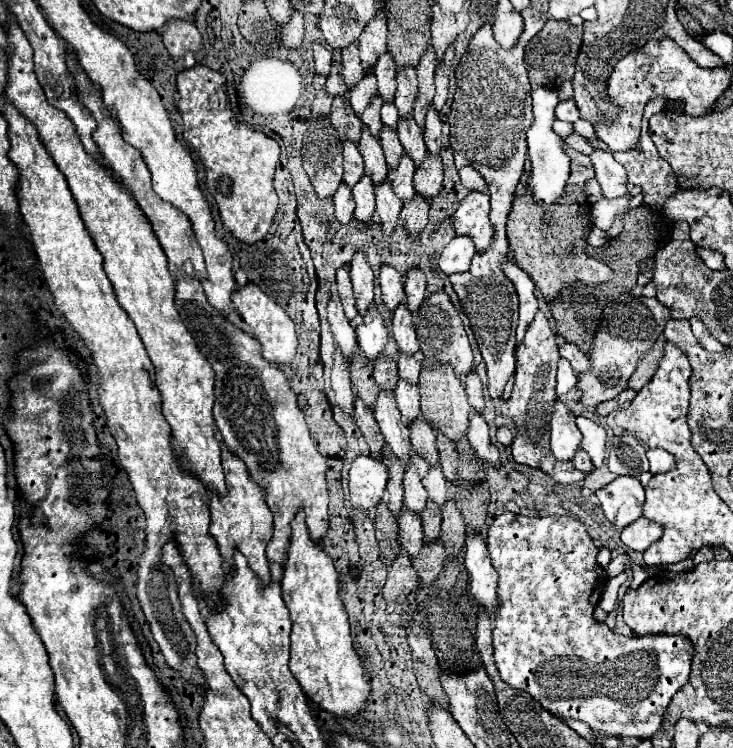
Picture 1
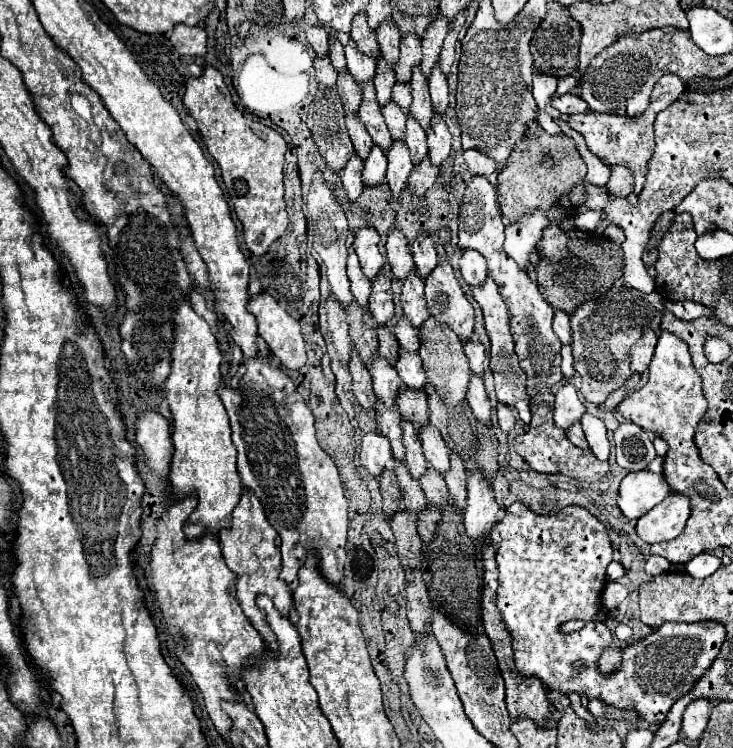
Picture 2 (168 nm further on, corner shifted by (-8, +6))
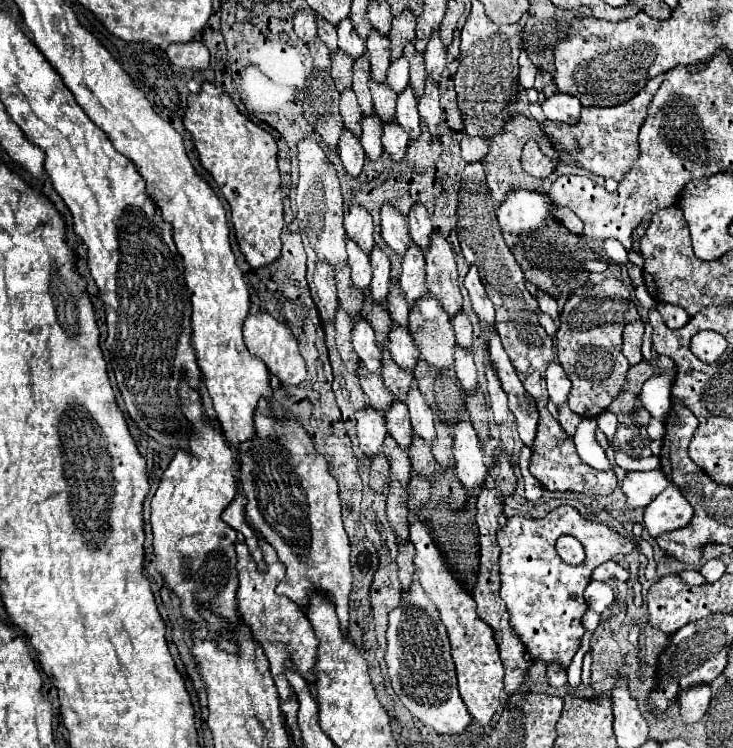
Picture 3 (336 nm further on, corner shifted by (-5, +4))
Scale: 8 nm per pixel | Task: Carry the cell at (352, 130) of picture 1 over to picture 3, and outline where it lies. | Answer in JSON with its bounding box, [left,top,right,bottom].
[331,52,353,92]

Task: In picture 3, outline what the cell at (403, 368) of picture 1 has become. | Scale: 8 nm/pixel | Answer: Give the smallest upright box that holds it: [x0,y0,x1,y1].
[387,286,409,328]

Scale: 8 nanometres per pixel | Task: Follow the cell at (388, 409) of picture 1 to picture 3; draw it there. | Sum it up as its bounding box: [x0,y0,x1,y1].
[353,318,381,374]

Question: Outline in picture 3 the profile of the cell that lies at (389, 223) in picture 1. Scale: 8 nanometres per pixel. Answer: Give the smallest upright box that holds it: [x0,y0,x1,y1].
[383,122,409,162]

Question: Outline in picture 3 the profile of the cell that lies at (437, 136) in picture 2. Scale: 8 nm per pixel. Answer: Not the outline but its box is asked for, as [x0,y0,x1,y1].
[419,78,441,140]

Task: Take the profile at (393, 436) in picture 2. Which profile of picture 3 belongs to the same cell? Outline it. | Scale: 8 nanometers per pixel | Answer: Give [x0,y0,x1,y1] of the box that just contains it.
[359,368,393,408]

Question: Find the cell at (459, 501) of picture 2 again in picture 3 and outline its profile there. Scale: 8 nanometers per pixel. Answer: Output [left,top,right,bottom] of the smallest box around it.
[433,418,455,470]

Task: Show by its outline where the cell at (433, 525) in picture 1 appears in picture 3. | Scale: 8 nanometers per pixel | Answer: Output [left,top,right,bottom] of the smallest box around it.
[409,434,437,480]

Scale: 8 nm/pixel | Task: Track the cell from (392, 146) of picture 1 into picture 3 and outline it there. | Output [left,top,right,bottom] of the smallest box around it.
[371,80,397,122]

